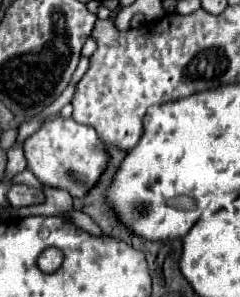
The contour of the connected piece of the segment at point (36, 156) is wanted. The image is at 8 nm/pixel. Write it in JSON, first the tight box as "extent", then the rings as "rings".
{"extent":[23,116,107,198],"rings":[[[55,116],[51,120],[45,120],[41,128],[25,140],[23,152],[27,158],[27,168],[37,176],[41,184],[63,188],[73,198],[81,198],[83,194],[87,194],[89,186],[99,180],[107,166],[107,152],[101,146],[97,132],[85,124],[75,122],[73,118]]]}

